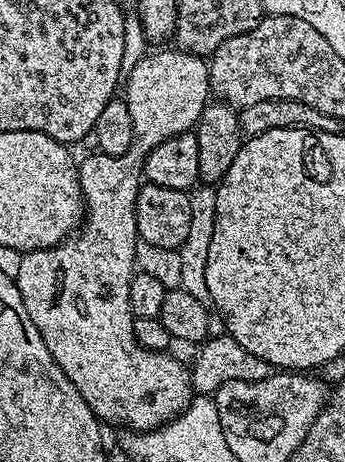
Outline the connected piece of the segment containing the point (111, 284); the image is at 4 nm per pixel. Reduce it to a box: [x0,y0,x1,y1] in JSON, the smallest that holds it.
[16,50,212,432]

